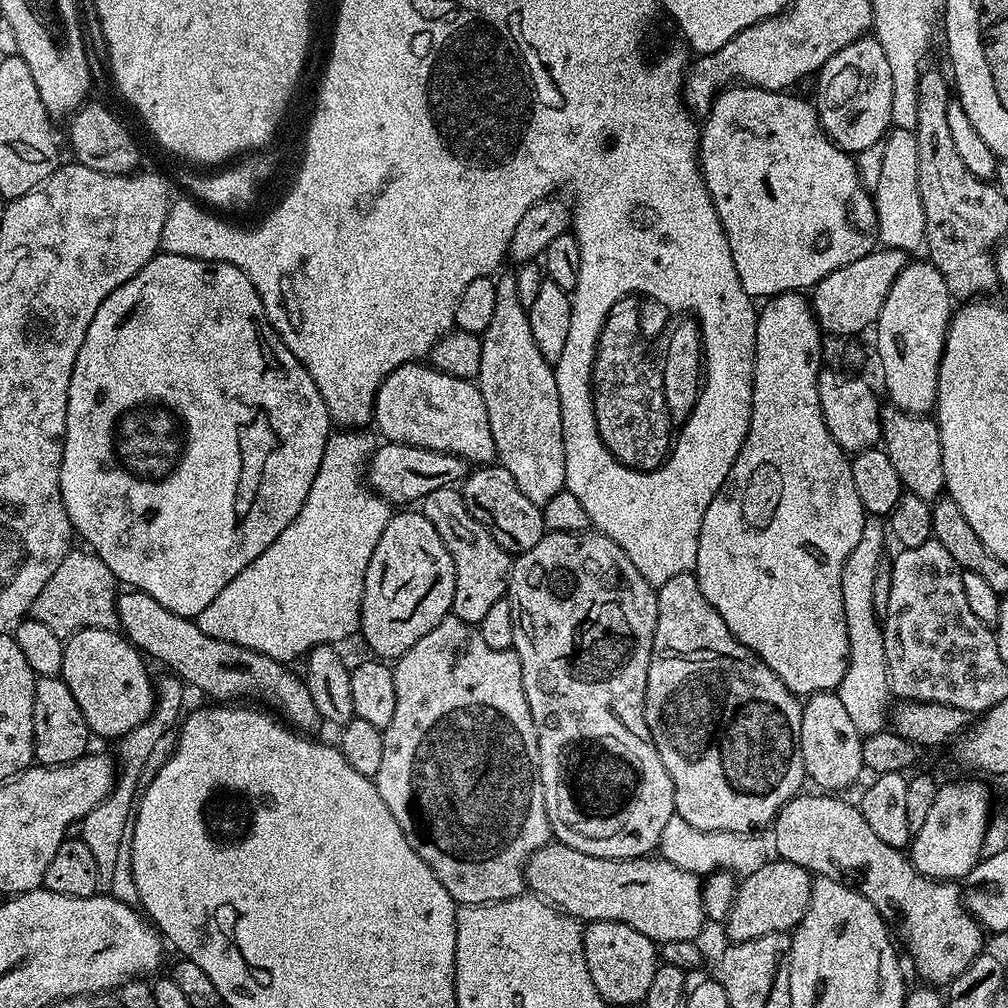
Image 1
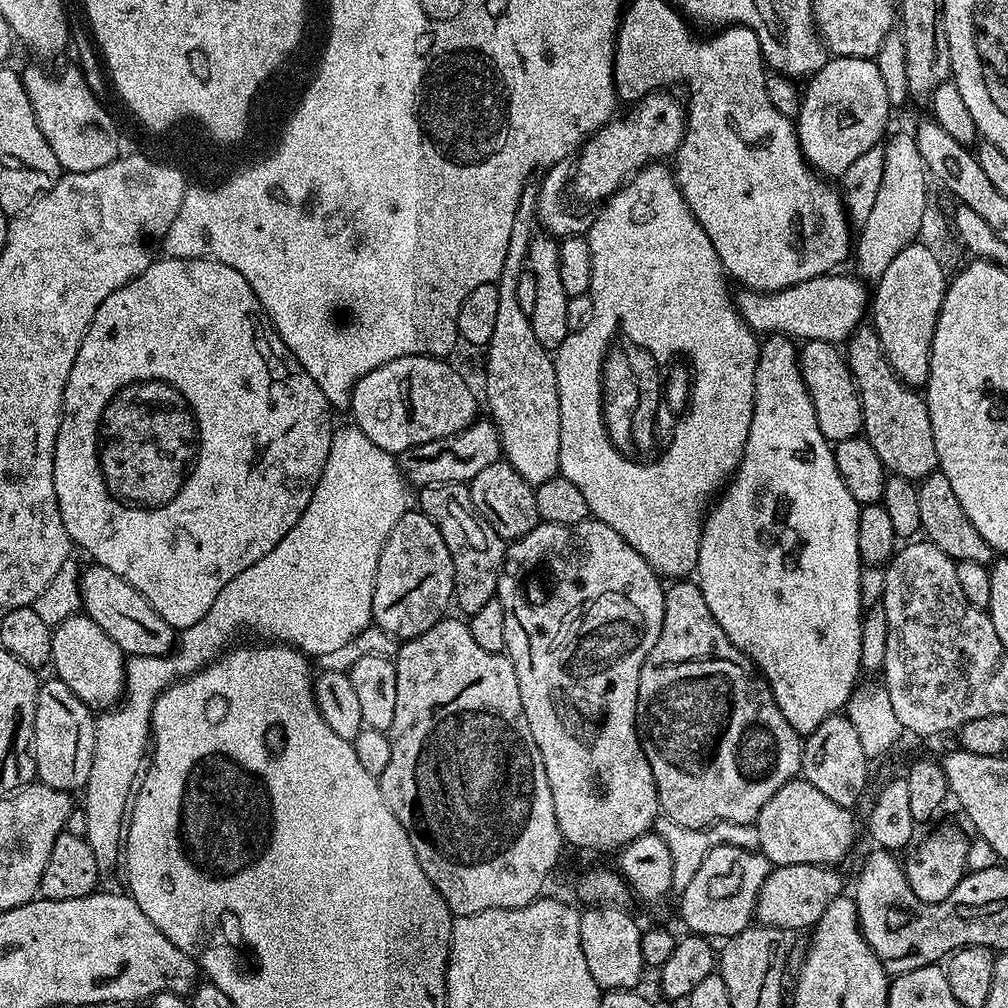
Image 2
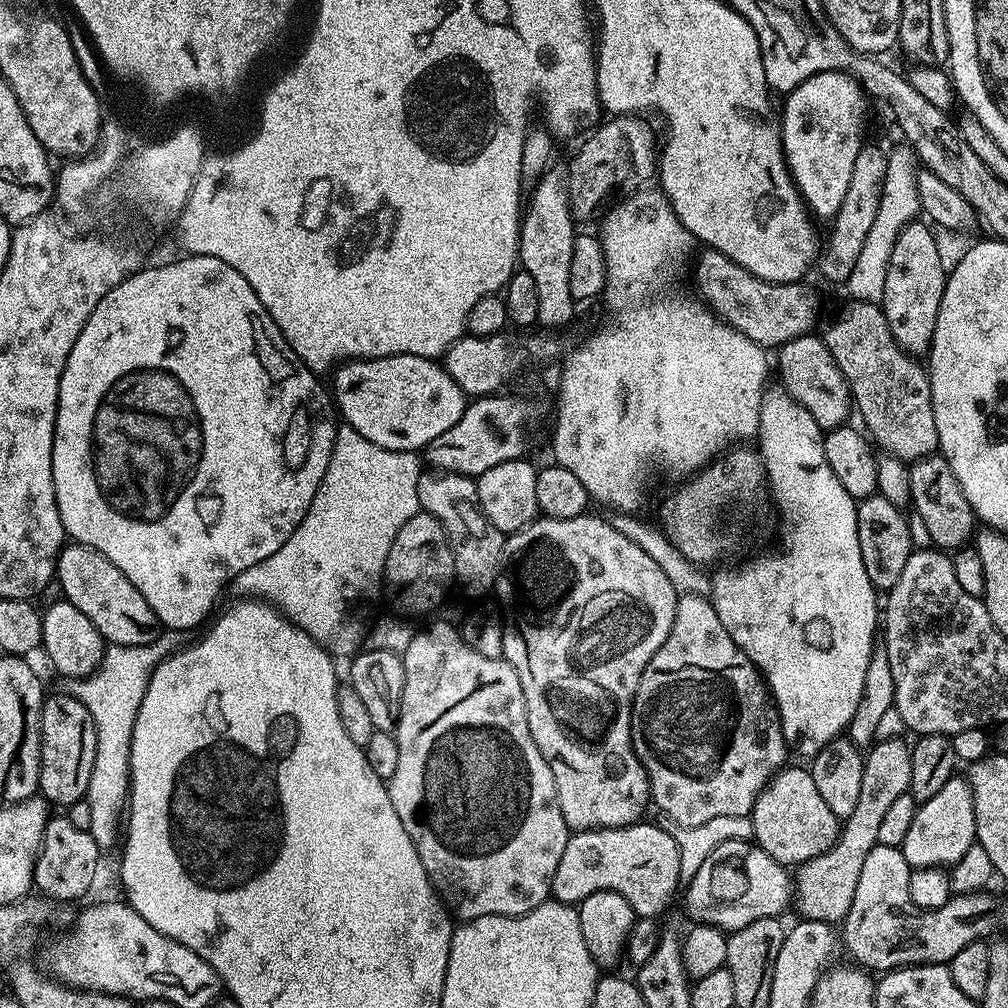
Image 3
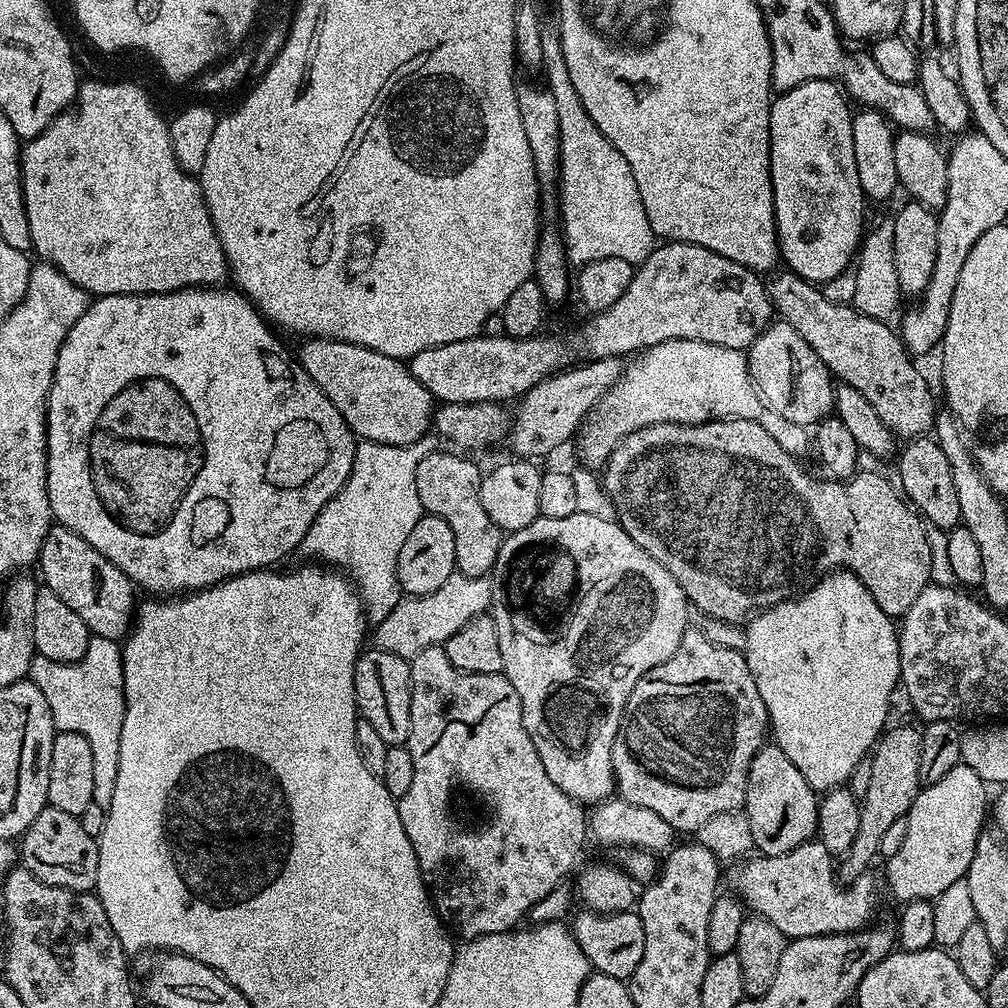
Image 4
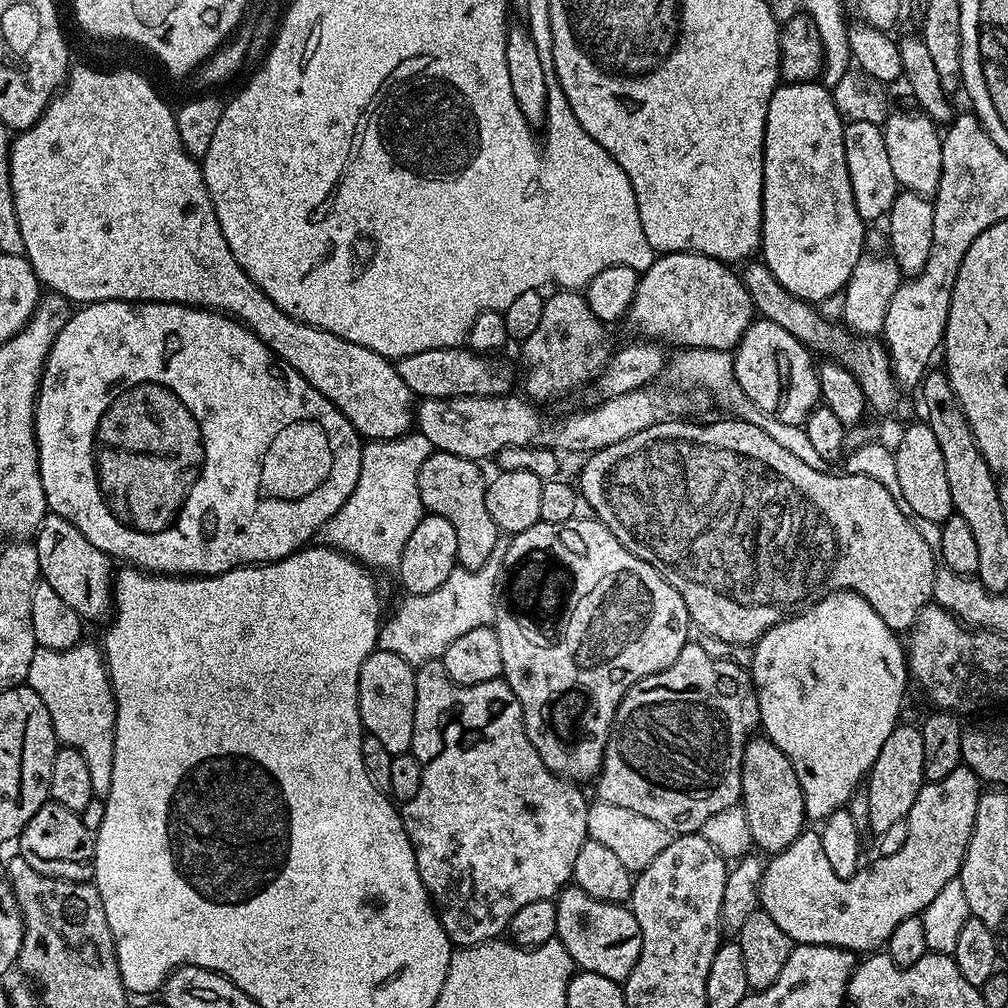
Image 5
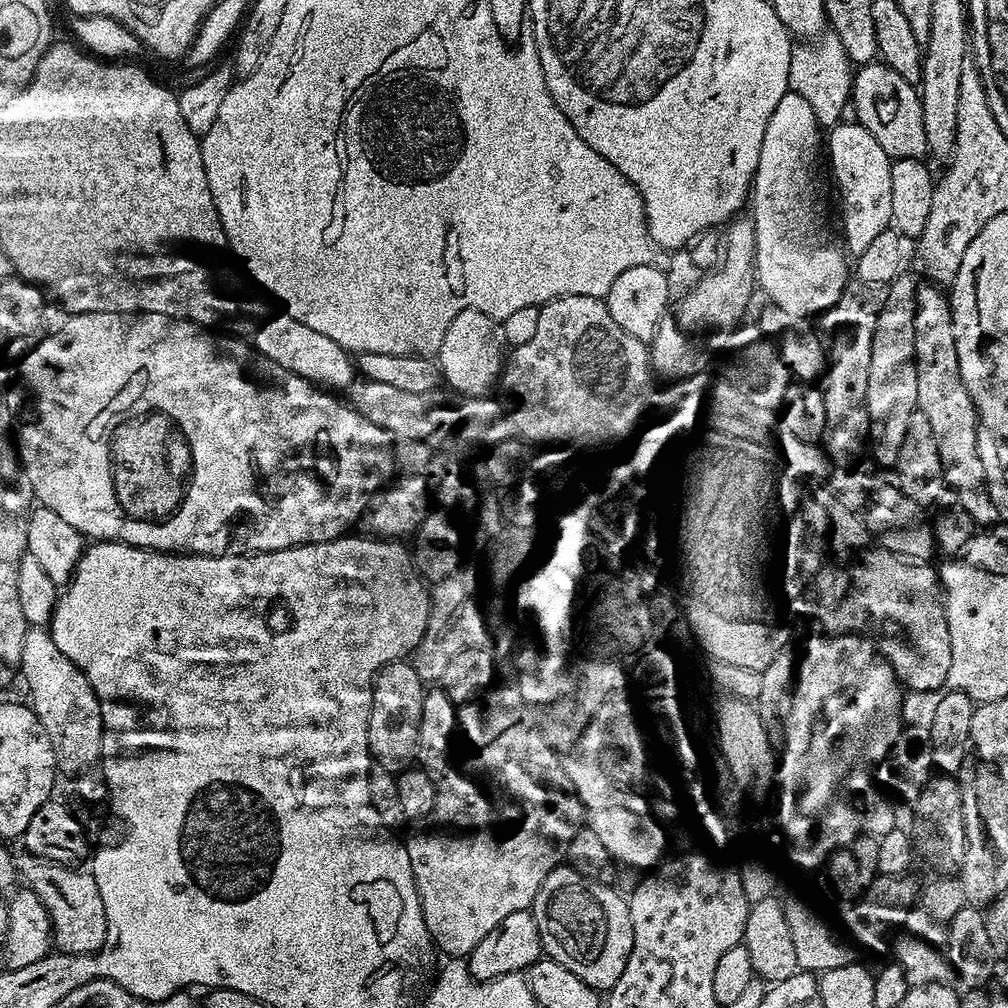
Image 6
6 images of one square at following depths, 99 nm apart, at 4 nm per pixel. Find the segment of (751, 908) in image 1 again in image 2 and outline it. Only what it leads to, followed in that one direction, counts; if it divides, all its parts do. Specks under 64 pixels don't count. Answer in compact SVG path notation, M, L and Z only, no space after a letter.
M782 864L773 867L768 877L762 882L762 890L756 899L755 919L771 928L811 929L820 921L822 914L826 914L826 906L830 906L830 902L834 902L834 898L845 891L844 880L836 871L835 867L822 864Z

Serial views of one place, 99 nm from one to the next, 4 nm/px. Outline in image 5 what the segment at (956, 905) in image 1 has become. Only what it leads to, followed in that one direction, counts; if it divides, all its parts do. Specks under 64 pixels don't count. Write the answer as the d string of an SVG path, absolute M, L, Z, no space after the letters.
M749 739L744 745L740 763L740 800L753 845L761 853L775 854L790 847L805 829L804 796L786 754L782 754L780 747L771 740L759 739Z

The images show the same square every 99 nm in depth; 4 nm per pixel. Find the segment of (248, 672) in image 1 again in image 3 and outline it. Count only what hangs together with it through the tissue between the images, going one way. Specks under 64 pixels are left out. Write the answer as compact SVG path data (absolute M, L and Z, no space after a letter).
M75 542L65 543L60 549L60 555L56 558L55 583L60 583L63 599L69 600L98 630L109 645L121 644L122 646L142 646L152 644L161 635L162 628L158 623L154 610L134 590L130 578L114 566L102 554L98 554L93 548L87 548L84 544Z

